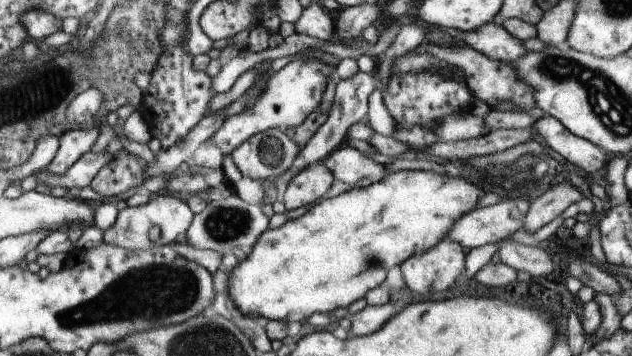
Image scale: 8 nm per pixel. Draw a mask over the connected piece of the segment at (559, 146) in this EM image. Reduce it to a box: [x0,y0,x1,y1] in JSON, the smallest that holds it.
[531,115,610,173]

